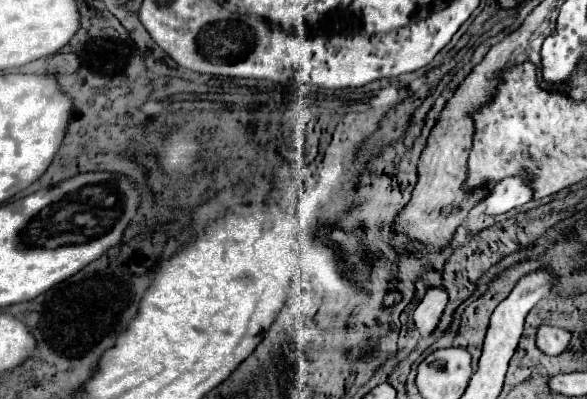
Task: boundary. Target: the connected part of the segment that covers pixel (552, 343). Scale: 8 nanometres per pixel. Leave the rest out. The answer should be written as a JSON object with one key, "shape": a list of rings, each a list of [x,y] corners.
{"shape":[[[540,326],[536,332],[536,346],[548,356],[558,356],[558,352],[566,348],[568,340],[570,340],[570,332],[564,328]]]}

